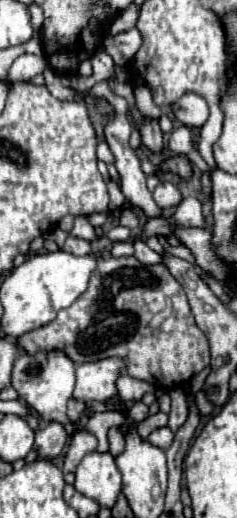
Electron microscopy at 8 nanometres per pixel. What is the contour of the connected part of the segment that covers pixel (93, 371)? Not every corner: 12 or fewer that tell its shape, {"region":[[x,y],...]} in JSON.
{"region":[[120,358],[76,368],[76,402],[106,402],[124,374]]}

